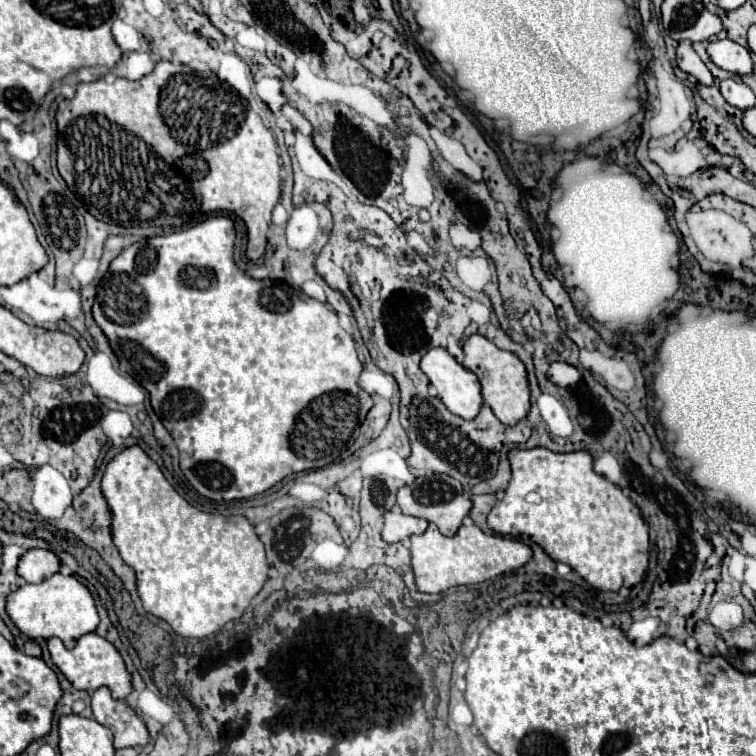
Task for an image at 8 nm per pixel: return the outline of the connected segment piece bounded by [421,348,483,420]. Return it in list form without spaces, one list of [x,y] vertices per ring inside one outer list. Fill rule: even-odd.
[[[431,348],[421,358],[421,370],[427,374],[431,384],[437,388],[437,394],[449,412],[453,412],[465,420],[473,420],[479,414],[479,410],[483,406],[483,394],[481,394],[481,384],[479,384],[477,374],[473,374],[471,370],[461,366],[445,348]]]

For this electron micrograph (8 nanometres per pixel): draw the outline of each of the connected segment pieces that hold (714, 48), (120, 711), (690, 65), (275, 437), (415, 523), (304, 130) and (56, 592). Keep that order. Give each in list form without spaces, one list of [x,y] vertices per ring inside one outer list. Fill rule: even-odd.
[[[729,38],[723,40],[713,40],[707,46],[707,54],[711,62],[727,72],[733,74],[749,74],[753,70],[753,62],[749,56],[749,50],[737,42],[731,42]]]
[[[107,686],[93,692],[91,708],[95,720],[113,732],[115,748],[143,748],[149,744],[149,732],[143,718],[123,700],[115,700]]]
[[[687,40],[679,42],[679,46],[677,46],[677,66],[683,72],[695,76],[699,84],[705,84],[705,86],[713,84],[713,76],[711,76],[709,68],[701,62],[701,58],[697,56],[697,52],[691,48],[691,44]]]
[[[211,215],[188,228],[169,226],[129,226],[129,228],[131,232],[123,232],[125,250],[111,262],[105,278],[97,286],[93,318],[101,326],[105,336],[109,338],[111,348],[121,362],[121,370],[131,374],[141,386],[149,390],[151,406],[161,418],[163,426],[171,432],[179,448],[181,470],[185,478],[193,484],[193,488],[211,500],[243,500],[243,498],[251,498],[269,490],[285,476],[291,476],[303,470],[317,470],[337,460],[349,448],[349,444],[359,436],[359,426],[365,420],[367,412],[373,408],[373,398],[363,388],[359,388],[357,380],[363,372],[363,364],[357,356],[353,336],[339,326],[339,318],[335,310],[328,303],[315,300],[300,290],[291,288],[289,284],[283,286],[275,282],[275,288],[269,290],[269,284],[271,284],[269,280],[255,280],[247,276],[245,270],[237,268],[233,260],[235,226],[225,216]],[[121,274],[123,278],[127,276],[131,278],[131,282],[137,282],[141,288],[131,288],[131,284],[125,284],[125,280],[119,280]]]
[[[391,510],[385,514],[385,528],[383,528],[383,540],[385,542],[401,542],[413,534],[423,534],[427,530],[429,522],[423,518],[407,516],[401,510]]]
[[[283,104],[281,112],[283,112],[285,118],[293,124],[295,130],[299,130],[303,136],[313,136],[313,126],[311,126],[311,122],[309,122],[299,110],[295,110],[295,108],[289,106],[289,104]]]
[[[59,572],[41,584],[25,584],[11,592],[7,598],[7,612],[25,636],[47,640],[57,636],[67,648],[73,648],[83,634],[95,632],[99,626],[99,614],[89,588],[75,576],[63,576]]]

